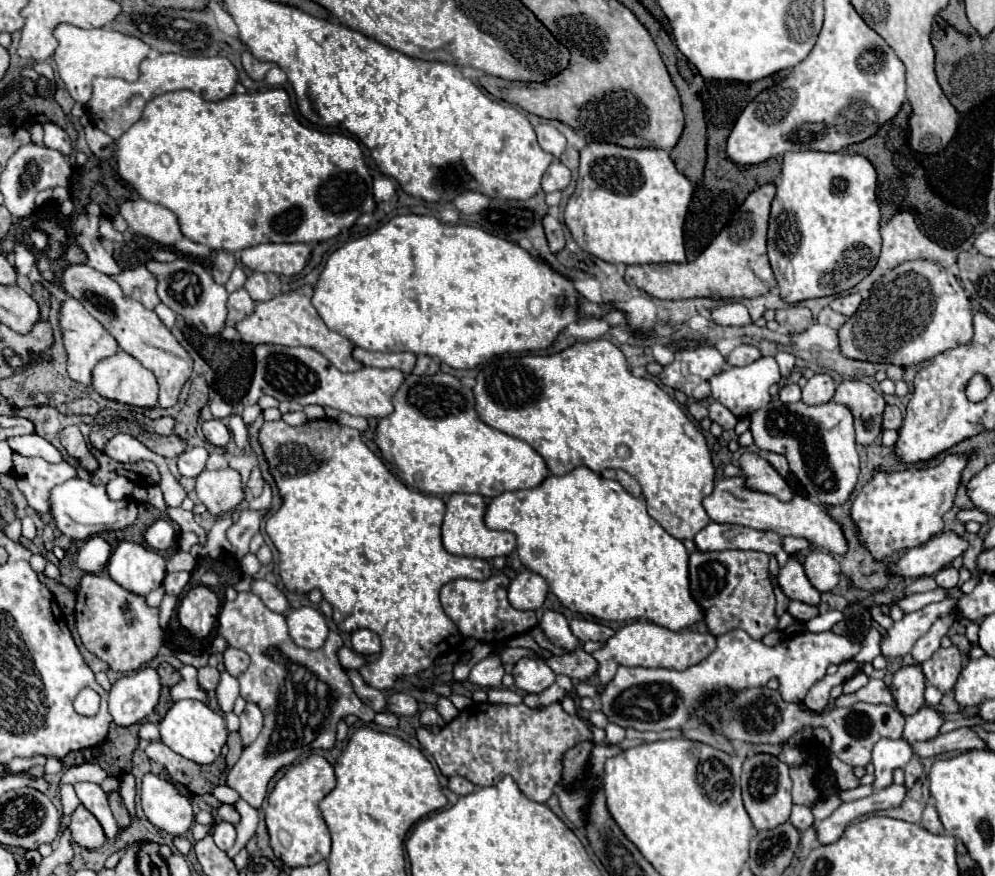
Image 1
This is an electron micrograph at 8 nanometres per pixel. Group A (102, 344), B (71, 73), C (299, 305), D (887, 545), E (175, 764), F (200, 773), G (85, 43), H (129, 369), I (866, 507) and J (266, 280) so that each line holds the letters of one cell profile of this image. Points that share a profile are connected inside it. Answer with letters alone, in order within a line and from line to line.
A
B G
C
D I
E F
H
J

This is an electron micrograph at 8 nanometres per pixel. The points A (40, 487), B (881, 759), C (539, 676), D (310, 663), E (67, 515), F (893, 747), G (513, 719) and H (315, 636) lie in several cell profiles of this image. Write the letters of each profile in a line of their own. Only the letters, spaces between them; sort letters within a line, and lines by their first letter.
A
B F
C
D
E
G
H

